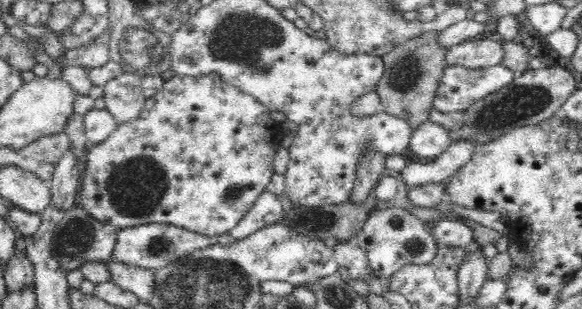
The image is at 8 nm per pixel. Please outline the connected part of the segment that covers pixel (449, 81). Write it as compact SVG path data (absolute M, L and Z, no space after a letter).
M503 64L477 69L467 69L463 66L447 66L441 81L439 81L439 88L433 101L433 106L443 114L457 116L462 112L467 112L473 106L473 103L485 100L485 97L490 94L498 93L499 90L507 88L515 76L515 73L507 69Z

